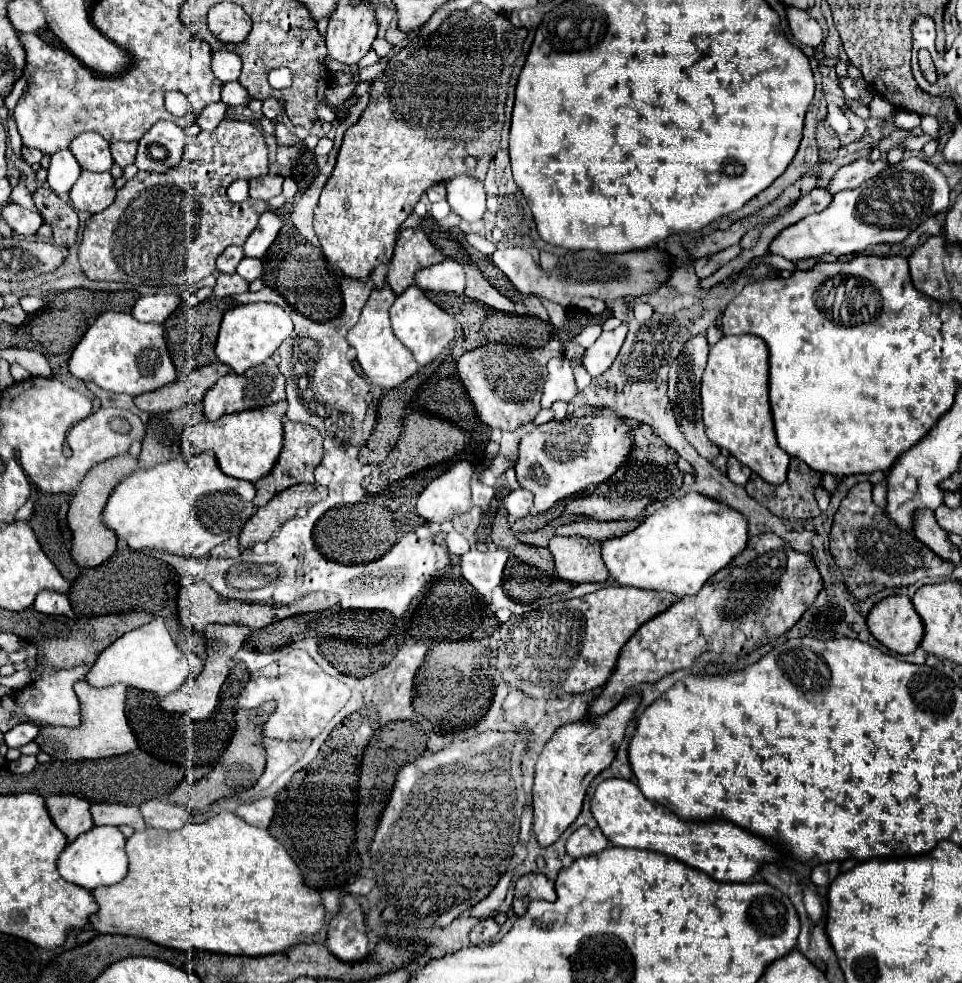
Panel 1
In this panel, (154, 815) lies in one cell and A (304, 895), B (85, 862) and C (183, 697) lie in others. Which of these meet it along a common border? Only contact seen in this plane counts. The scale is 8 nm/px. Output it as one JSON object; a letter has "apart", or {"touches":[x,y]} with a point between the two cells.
{"A":{"touches":[169,830]},"B":"apart","C":"apart"}

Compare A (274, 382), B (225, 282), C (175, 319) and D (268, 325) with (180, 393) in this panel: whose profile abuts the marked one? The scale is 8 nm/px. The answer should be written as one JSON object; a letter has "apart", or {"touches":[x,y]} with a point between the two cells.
{"A":{"touches":[213,385]},"B":"apart","C":{"touches":[201,365]},"D":{"touches":[225,364]}}

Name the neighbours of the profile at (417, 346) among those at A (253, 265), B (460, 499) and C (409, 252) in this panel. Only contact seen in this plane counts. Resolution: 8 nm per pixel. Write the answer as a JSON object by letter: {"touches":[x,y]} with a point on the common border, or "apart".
{"A":"apart","B":"apart","C":{"touches":[405,289]}}

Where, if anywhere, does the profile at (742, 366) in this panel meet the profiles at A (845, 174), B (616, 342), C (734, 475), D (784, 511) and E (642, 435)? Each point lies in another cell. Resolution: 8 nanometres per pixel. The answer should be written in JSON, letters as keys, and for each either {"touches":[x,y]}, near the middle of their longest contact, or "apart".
{"A":"apart","B":"apart","C":{"touches":[743,464]},"D":{"touches":[783,481]},"E":"apart"}

